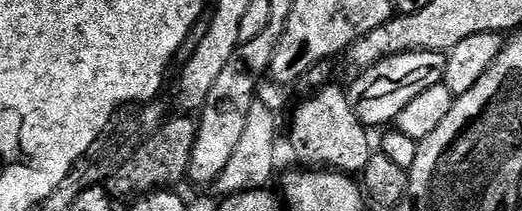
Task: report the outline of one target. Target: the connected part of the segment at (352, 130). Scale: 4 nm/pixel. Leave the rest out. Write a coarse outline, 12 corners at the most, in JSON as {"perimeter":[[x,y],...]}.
{"perimeter":[[327,84],[291,117],[291,149],[359,175],[373,141],[346,92]]}

